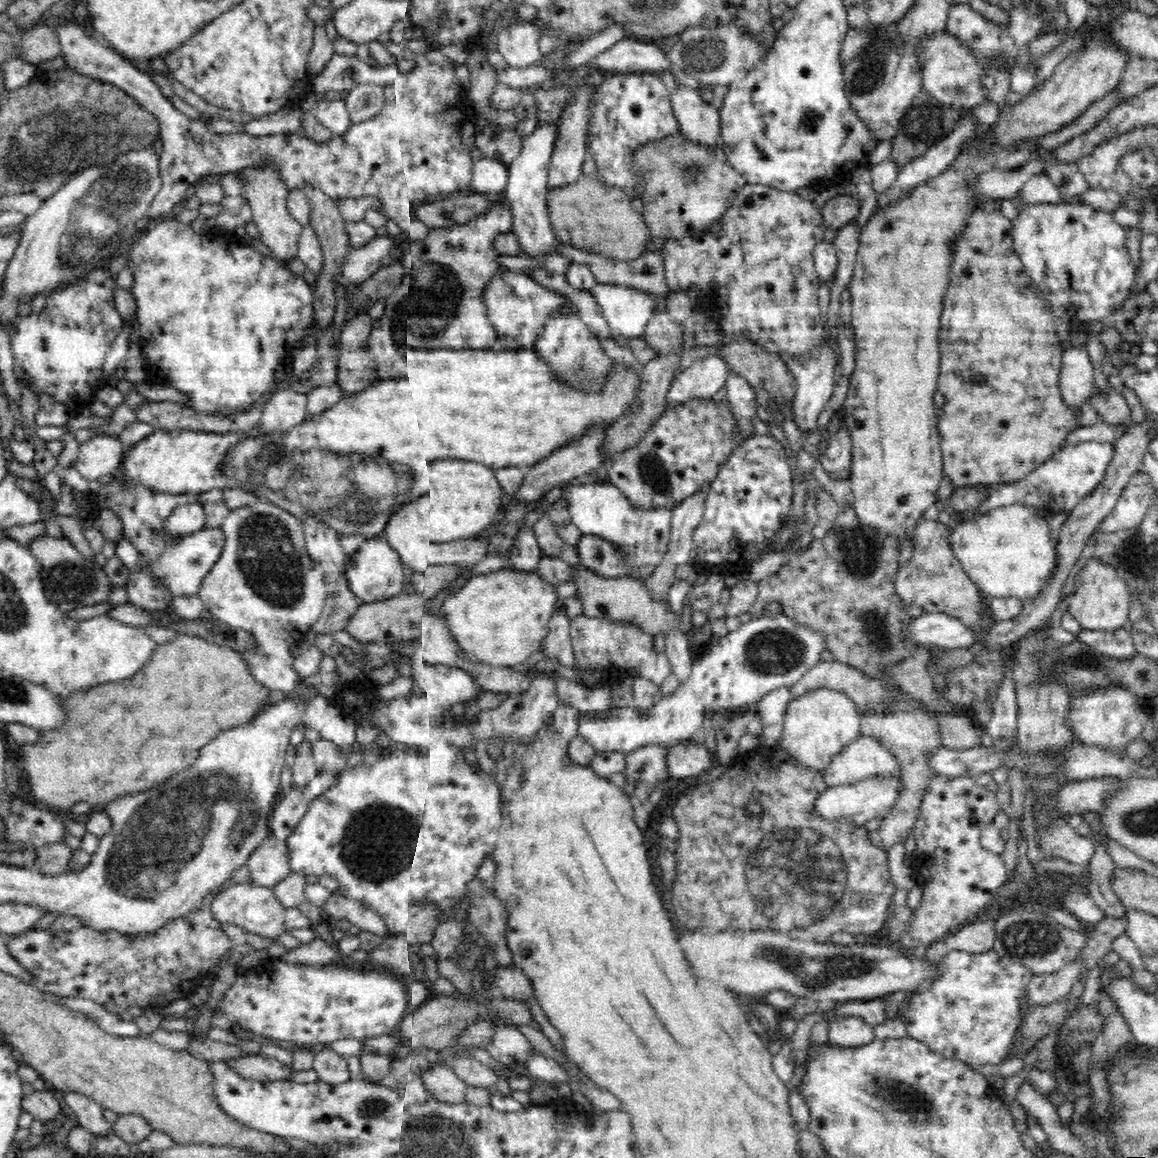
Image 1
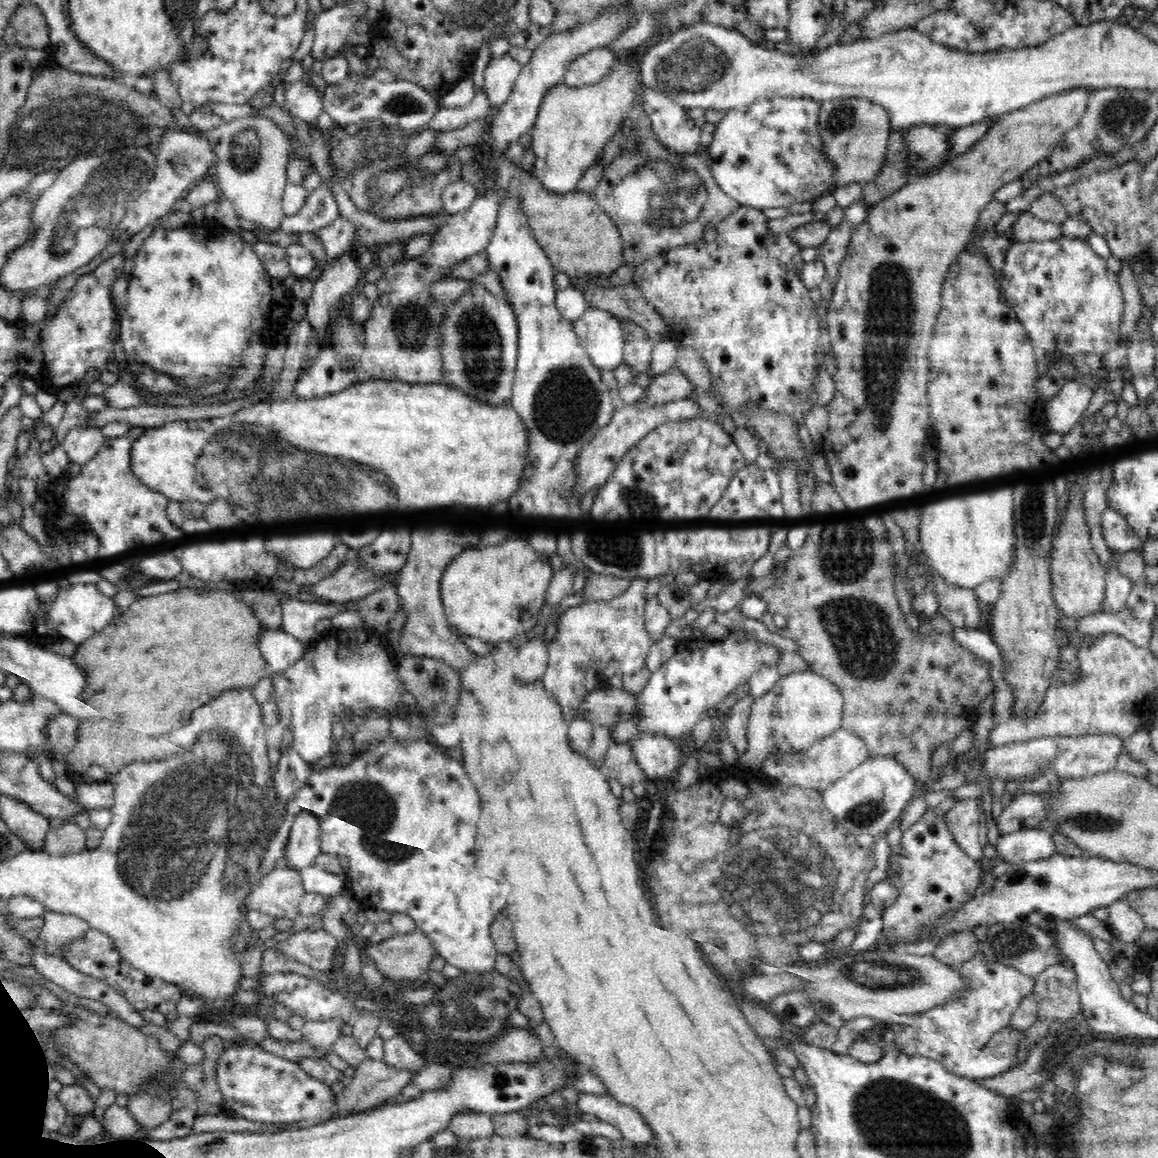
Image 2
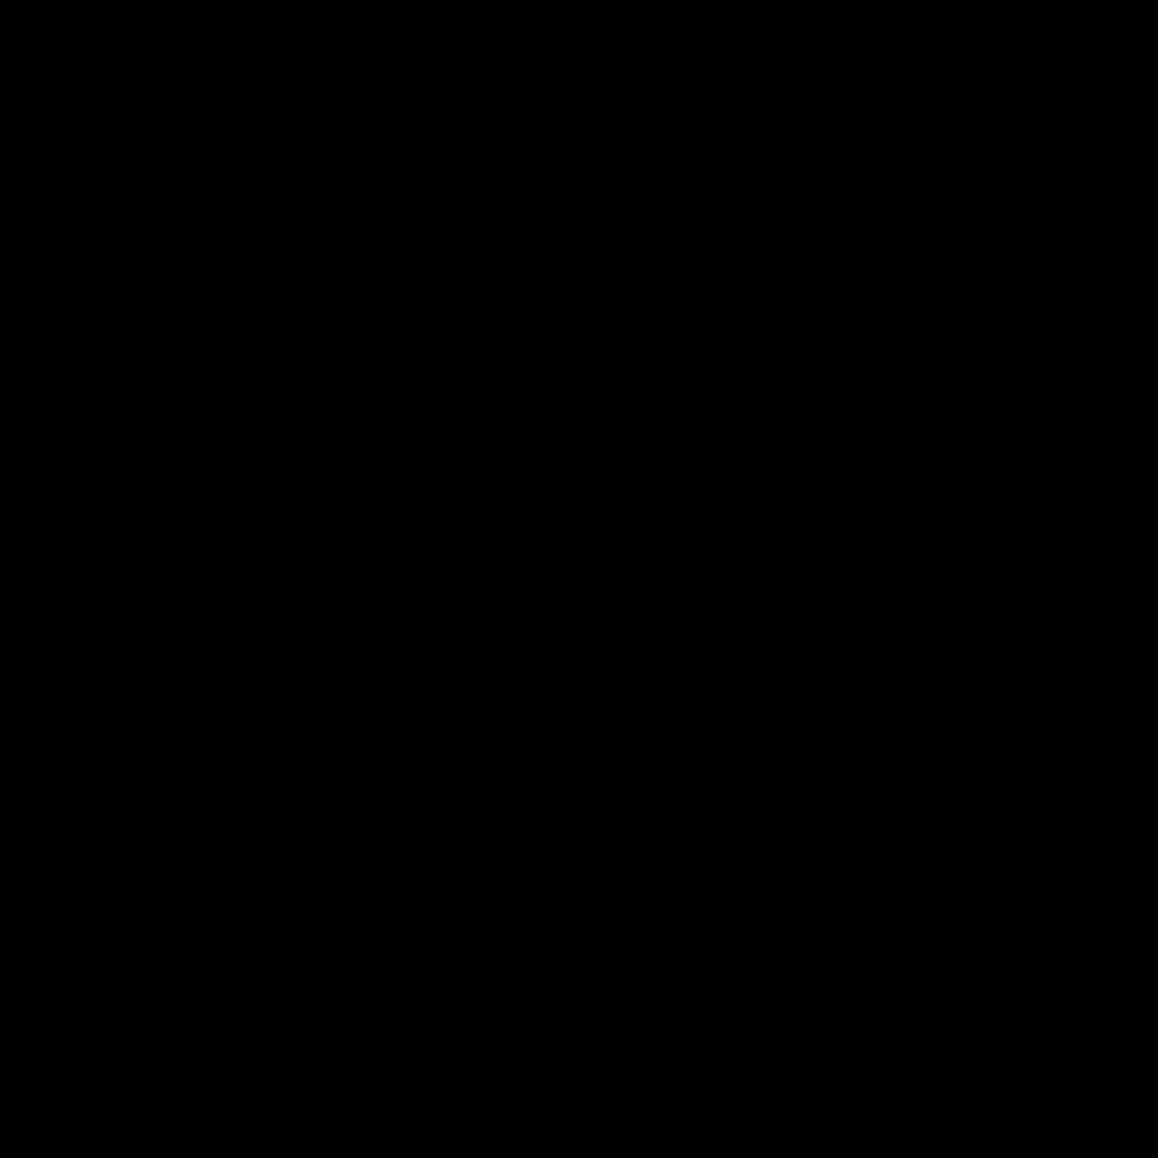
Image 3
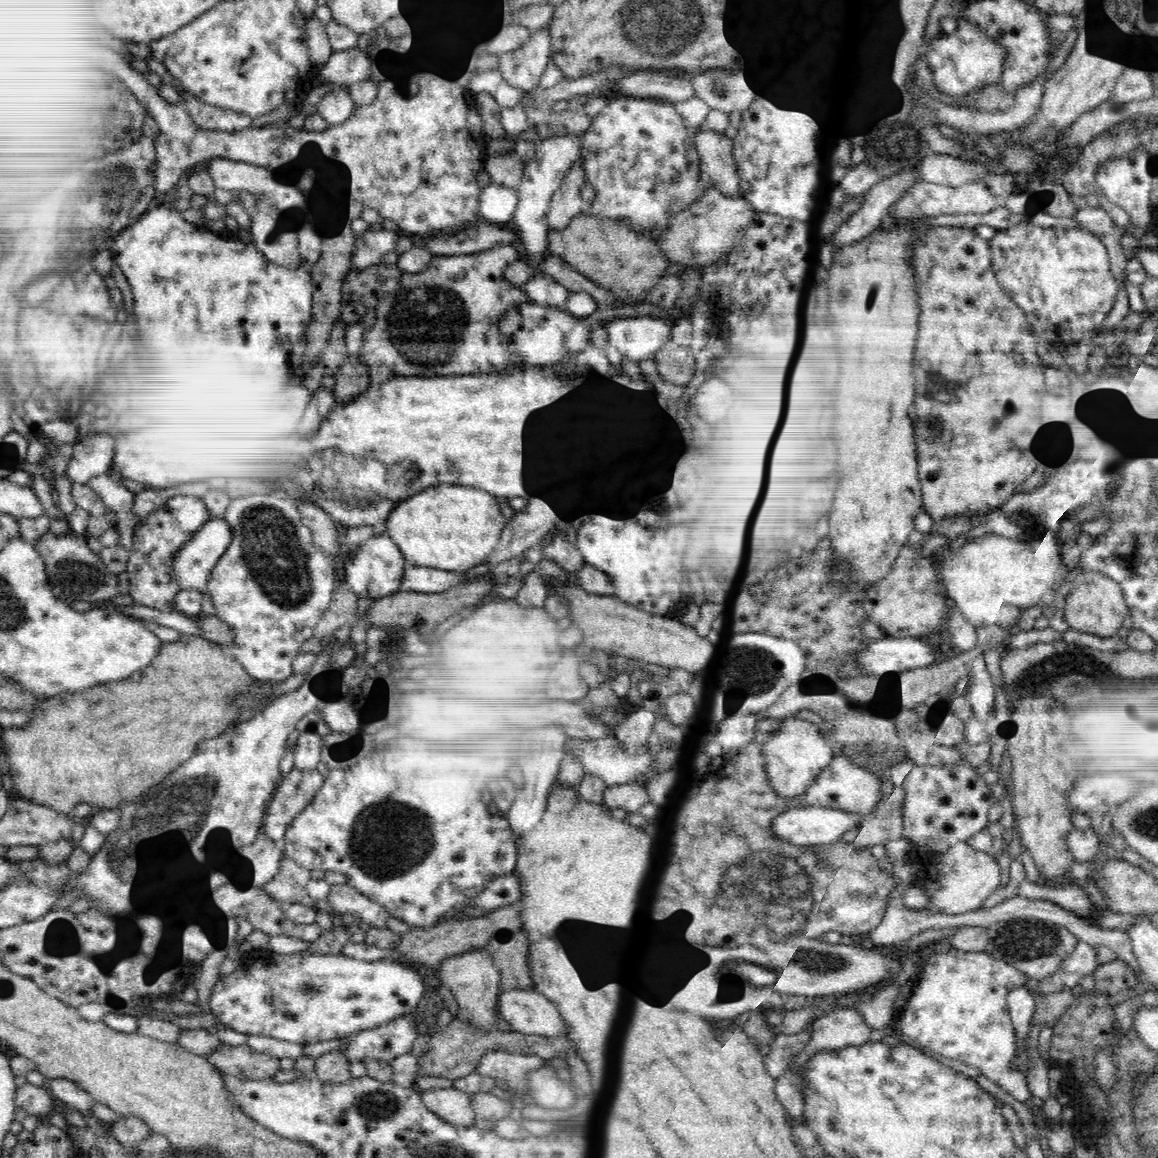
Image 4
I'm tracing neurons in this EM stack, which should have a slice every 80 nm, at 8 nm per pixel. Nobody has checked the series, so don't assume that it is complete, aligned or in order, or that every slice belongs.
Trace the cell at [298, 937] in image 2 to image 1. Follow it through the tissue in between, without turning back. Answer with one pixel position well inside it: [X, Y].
[318, 952]

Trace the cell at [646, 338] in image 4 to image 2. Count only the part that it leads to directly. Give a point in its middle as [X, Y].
[602, 336]

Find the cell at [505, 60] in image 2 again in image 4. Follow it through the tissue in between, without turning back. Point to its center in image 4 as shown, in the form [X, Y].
[523, 69]

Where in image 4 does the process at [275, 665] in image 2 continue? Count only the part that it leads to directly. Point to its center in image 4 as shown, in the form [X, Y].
[274, 584]

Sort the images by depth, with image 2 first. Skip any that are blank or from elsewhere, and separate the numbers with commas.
2, 1, 4

